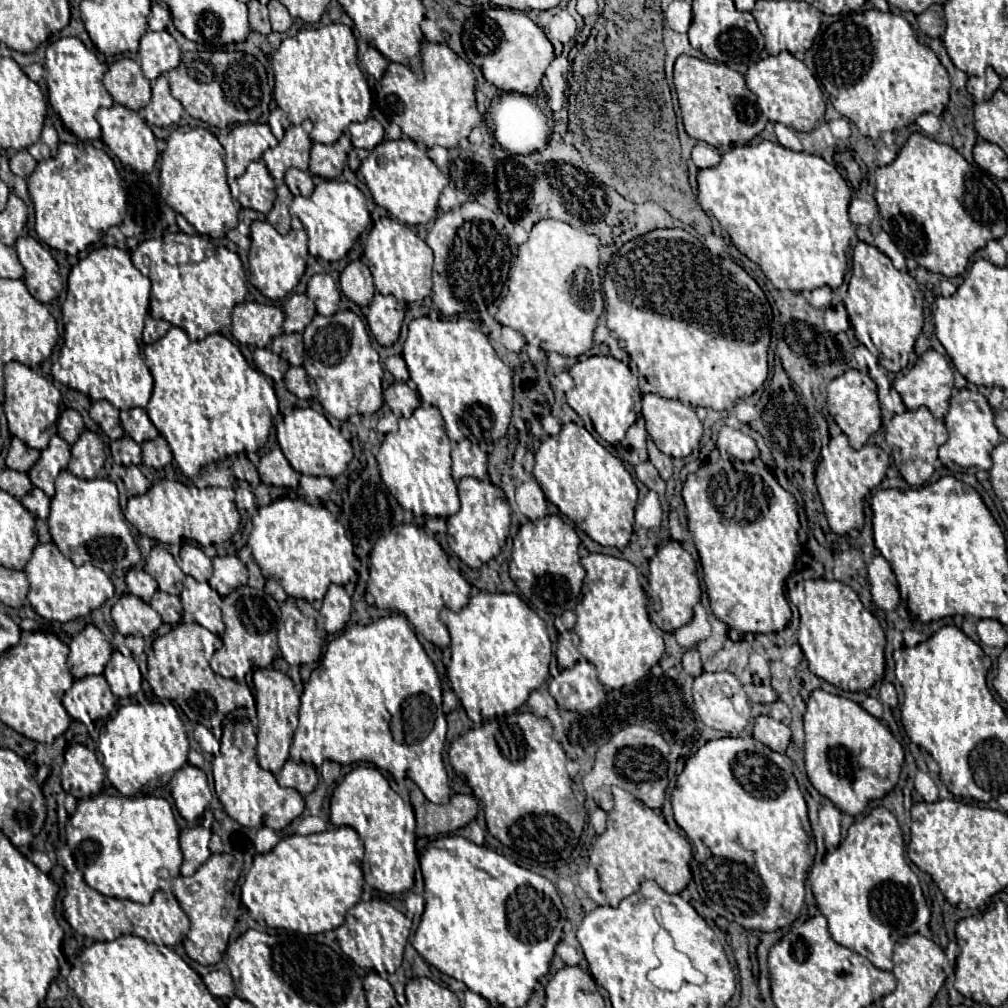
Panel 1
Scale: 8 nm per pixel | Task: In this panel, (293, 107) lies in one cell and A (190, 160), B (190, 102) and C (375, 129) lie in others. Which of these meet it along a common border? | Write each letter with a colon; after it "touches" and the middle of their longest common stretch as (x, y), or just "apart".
A: apart
B: touches (271, 88)
C: touches (357, 122)

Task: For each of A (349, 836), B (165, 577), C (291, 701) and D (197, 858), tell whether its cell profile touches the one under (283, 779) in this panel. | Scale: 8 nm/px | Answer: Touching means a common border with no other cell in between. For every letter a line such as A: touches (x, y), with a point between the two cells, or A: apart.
A: apart
B: apart
C: touches (282, 767)
D: apart

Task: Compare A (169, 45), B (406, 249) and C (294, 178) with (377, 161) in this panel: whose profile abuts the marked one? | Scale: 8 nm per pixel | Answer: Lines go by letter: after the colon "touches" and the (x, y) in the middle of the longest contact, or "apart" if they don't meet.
A: apart
B: touches (398, 220)
C: apart

